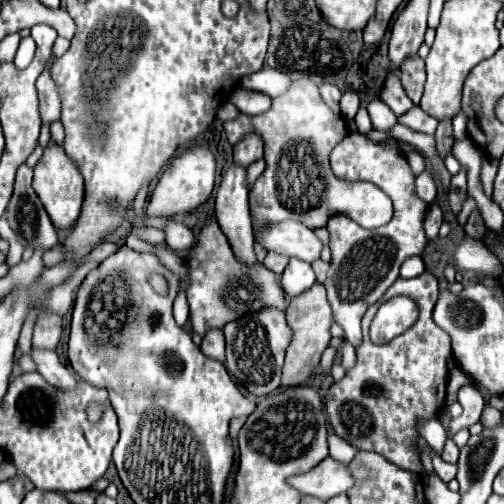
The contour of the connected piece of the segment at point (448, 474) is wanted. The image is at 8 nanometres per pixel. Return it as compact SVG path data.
M432 455L432 461L434 461L434 471L448 483L450 479L454 479L454 475L456 475L456 465L452 465L452 463L446 463L446 461L442 461L440 457L436 457L436 455Z

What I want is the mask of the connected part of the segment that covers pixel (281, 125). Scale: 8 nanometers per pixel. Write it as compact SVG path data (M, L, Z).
M298 79L292 83L290 91L276 97L272 101L272 107L256 117L248 117L248 115L238 115L232 121L224 123L226 135L230 145L236 145L238 141L242 141L242 137L246 133L258 133L264 141L264 161L266 161L266 169L264 173L258 177L258 181L254 183L254 189L250 191L250 213L254 215L254 219L262 221L262 223L276 223L276 221L284 221L284 219L296 219L302 221L306 227L326 227L326 221L334 215L334 213L344 213L350 219L354 219L358 225L374 229L380 225L386 225L392 217L392 201L388 199L388 195L378 189L372 183L346 183L334 177L332 169L330 169L330 151L340 143L340 139L344 139L348 135L348 125L344 121L344 117L332 113L328 109L328 105L324 105L318 87L308 81L308 79Z

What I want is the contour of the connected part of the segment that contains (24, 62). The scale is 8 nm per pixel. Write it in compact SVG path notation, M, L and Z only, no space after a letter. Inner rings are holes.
M26 37L20 41L20 47L16 51L16 57L14 57L14 65L18 69L26 69L34 57L34 51L36 51L36 43L32 37Z

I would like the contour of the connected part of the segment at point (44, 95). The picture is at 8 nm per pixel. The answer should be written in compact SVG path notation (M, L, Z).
M48 67L38 77L36 89L38 89L38 99L40 99L40 119L42 119L42 123L58 121L60 119L60 97L58 97L56 83L52 81L52 77L48 73Z

